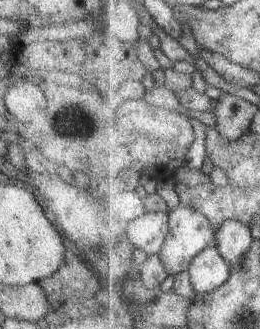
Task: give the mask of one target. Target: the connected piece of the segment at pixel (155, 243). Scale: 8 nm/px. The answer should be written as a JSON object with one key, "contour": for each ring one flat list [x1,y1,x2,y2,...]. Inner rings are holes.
{"contour":[[147,212,141,216,127,217,126,238,148,256,158,255,169,233,168,214]]}

